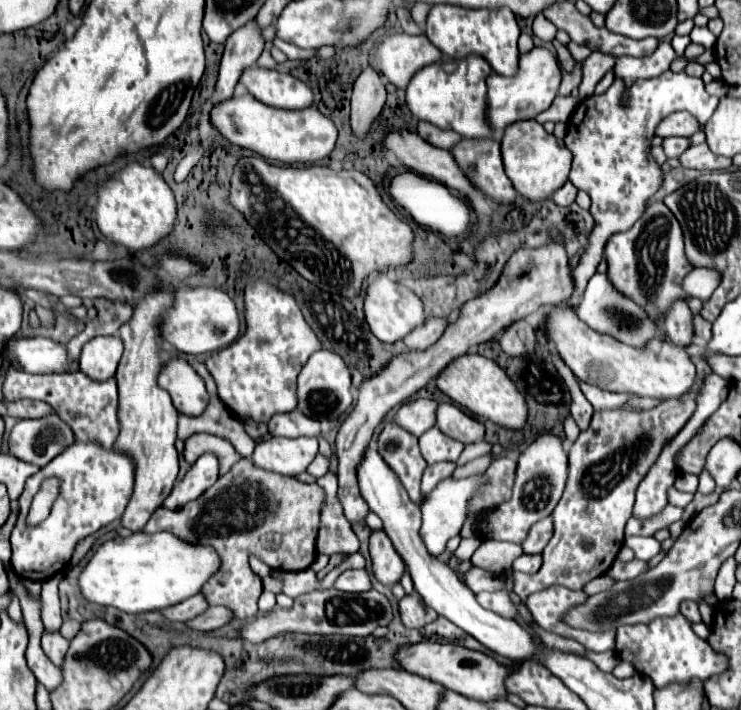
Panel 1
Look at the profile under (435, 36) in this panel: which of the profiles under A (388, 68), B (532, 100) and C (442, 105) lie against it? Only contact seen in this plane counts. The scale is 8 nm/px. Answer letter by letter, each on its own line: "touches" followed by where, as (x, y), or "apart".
A: touches (436, 47)
B: touches (505, 75)
C: touches (472, 54)

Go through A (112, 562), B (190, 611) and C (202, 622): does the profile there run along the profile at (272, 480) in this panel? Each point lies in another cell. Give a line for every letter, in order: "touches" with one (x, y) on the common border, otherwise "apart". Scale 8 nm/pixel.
A: touches (191, 543)
B: touches (204, 598)
C: touches (224, 607)

